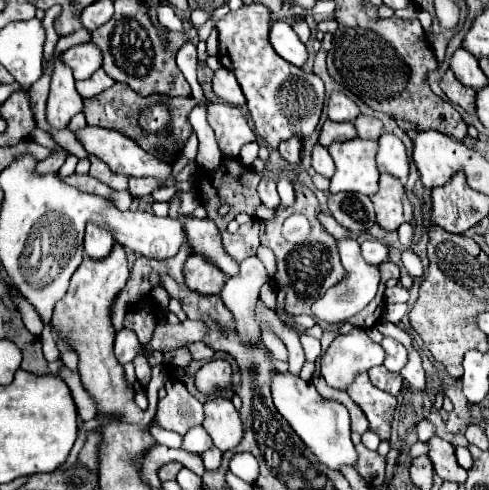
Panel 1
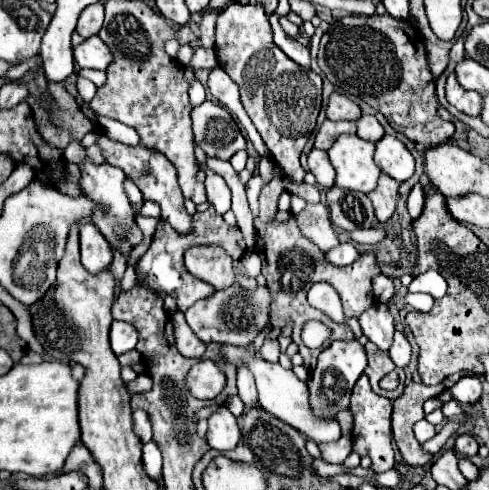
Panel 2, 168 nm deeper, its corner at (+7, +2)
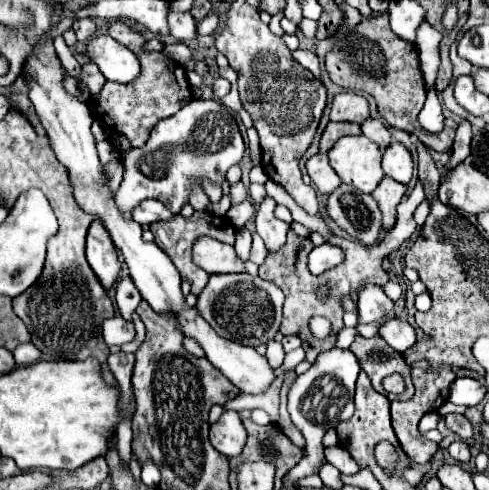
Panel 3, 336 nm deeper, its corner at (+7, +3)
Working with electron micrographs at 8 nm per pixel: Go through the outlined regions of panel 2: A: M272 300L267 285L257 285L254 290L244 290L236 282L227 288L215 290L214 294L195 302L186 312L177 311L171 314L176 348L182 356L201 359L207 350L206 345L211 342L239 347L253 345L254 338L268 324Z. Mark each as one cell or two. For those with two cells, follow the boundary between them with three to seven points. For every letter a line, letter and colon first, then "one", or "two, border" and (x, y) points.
A: two, border (183, 312), (186, 324), (206, 344)

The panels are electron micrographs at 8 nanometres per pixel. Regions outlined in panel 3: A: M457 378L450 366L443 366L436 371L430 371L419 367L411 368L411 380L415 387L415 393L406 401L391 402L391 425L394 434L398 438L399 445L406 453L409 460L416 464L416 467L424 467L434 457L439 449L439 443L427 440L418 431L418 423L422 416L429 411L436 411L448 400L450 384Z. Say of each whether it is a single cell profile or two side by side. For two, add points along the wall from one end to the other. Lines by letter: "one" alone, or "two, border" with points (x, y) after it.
A: one

